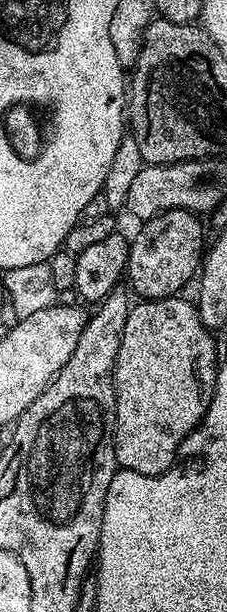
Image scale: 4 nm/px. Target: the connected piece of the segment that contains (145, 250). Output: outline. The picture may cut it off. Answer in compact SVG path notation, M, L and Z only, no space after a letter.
M164 210L144 223L145 226L137 235L132 235L129 244L129 264L127 267L127 282L133 285L132 293L138 299L171 298L182 293L181 290L189 281L194 281L199 267L203 262L203 251L207 246L205 230L201 227L202 219L191 210Z

